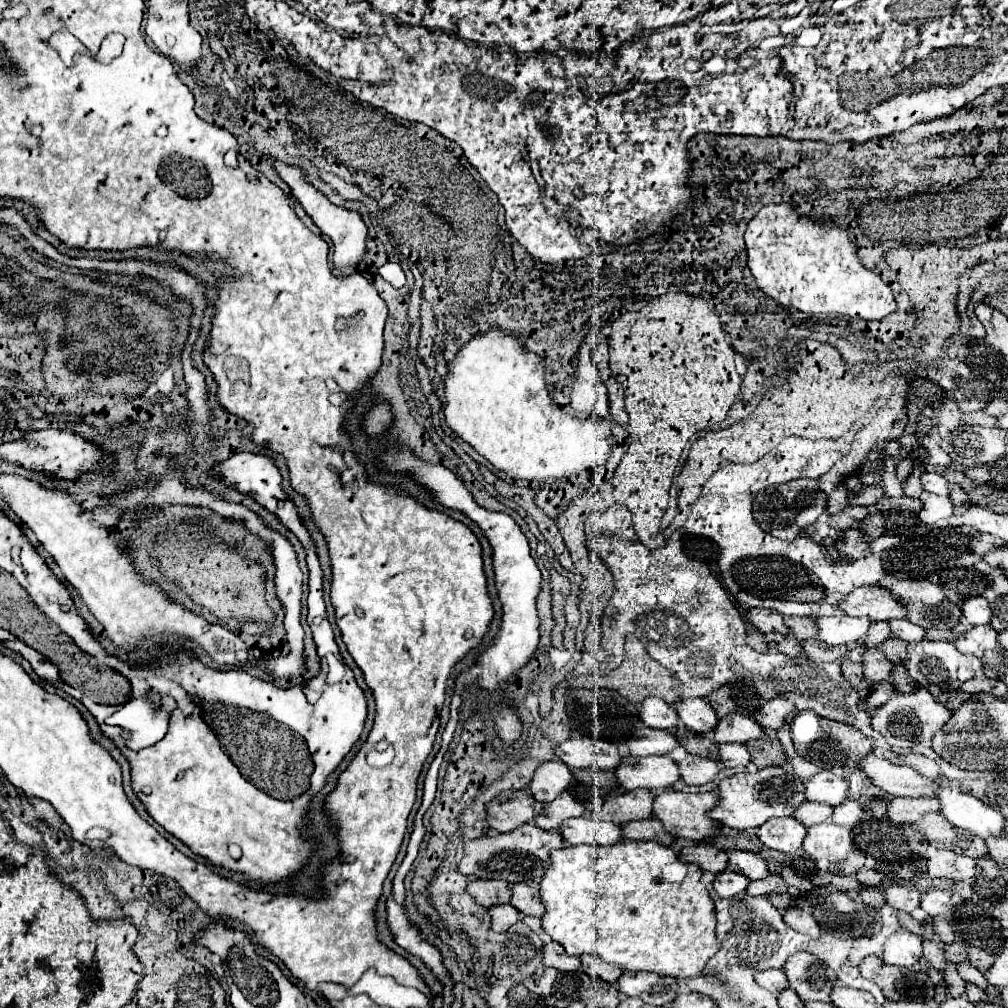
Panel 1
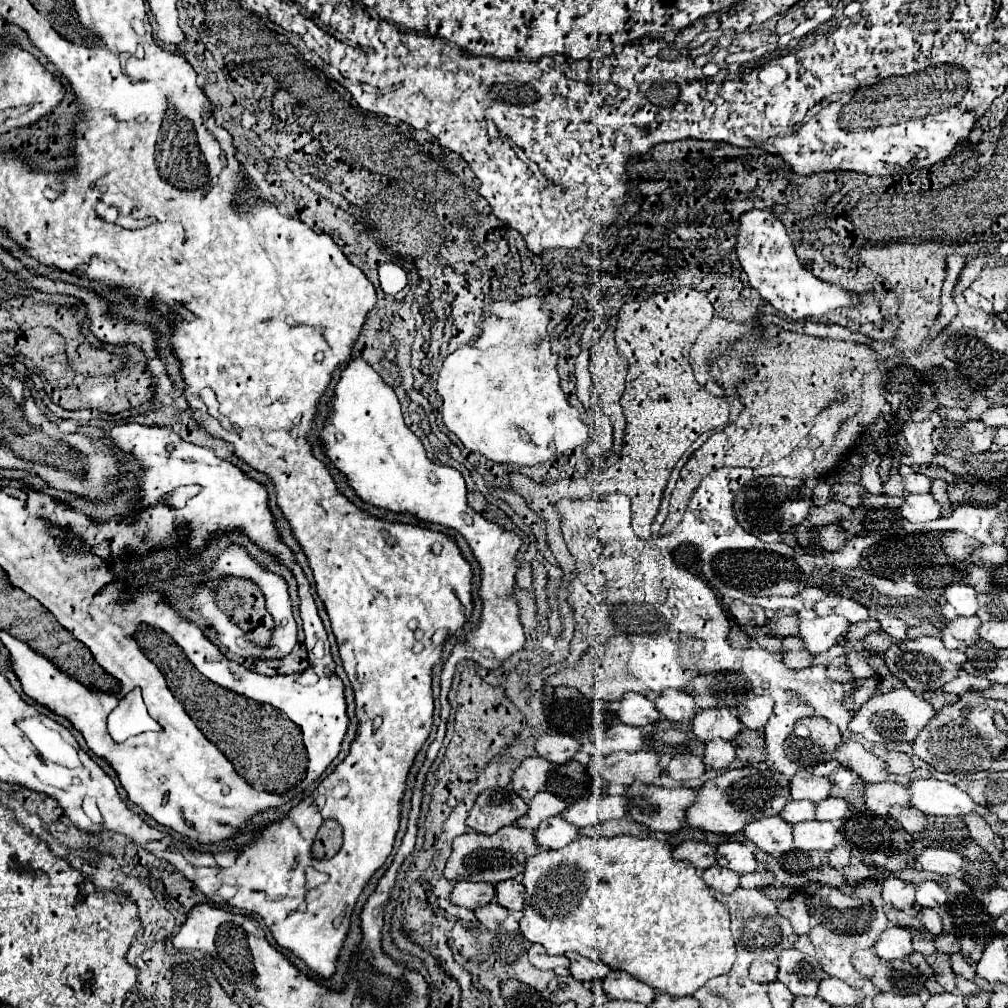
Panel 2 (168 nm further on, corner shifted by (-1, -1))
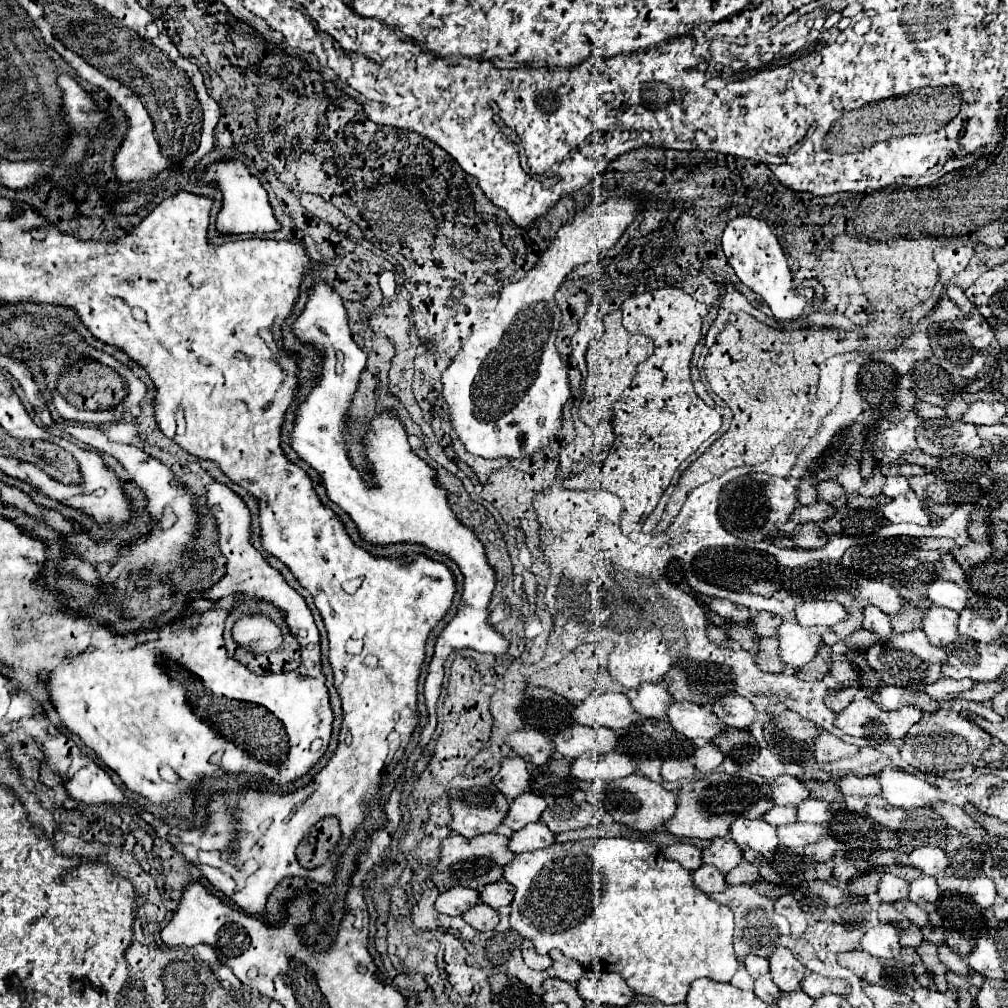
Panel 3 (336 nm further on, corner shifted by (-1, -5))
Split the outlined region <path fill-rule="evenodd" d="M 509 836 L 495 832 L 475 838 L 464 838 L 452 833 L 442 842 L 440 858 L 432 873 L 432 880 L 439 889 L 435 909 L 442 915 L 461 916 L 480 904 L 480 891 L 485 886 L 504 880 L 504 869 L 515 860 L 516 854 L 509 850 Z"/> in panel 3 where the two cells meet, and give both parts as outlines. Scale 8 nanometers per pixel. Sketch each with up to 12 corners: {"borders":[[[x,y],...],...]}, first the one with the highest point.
{"borders":[[[450,834],[432,880],[439,893],[483,891],[516,857],[509,836]],[[457,886],[439,894],[435,909],[455,917],[480,904],[480,891]]]}

